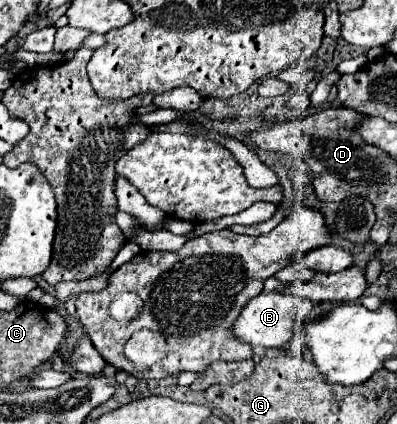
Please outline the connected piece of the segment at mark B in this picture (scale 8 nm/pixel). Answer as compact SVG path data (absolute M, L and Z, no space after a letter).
M261 292L251 302L245 304L243 312L231 326L231 334L249 346L263 346L263 348L279 348L285 346L295 336L295 324L299 320L309 318L313 310L313 302L301 296L279 294L279 292Z

